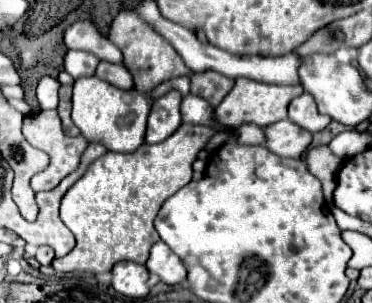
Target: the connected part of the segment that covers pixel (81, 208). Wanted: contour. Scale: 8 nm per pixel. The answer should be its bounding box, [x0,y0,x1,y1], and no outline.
[51,123,219,273]

